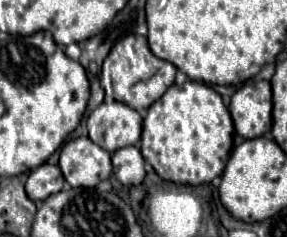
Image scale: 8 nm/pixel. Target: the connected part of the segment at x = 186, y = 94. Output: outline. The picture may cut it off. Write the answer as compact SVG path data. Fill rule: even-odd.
M186 81L180 87L172 85L148 109L140 151L162 179L182 185L202 185L222 175L232 151L232 137L234 125L222 97L204 83Z

